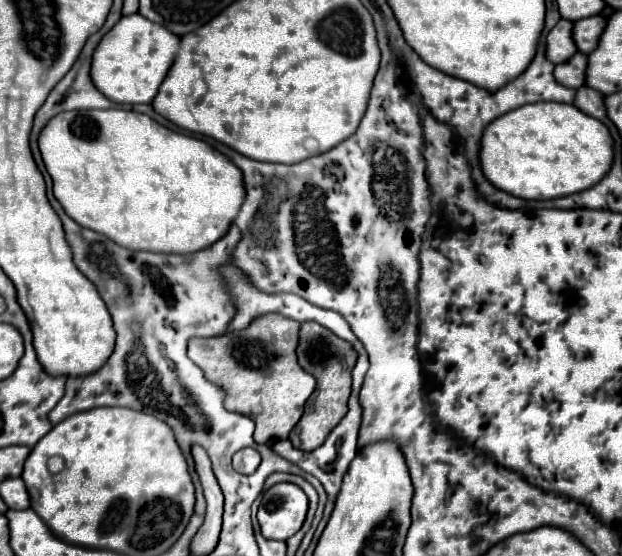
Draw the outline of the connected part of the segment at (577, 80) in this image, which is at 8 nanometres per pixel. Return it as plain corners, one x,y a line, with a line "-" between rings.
575,53
569,61
555,65
555,79
567,87
579,89
585,85
585,71
587,71
587,55

